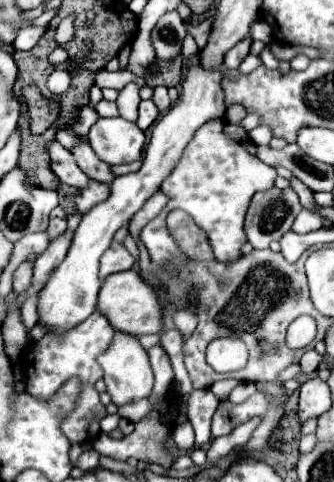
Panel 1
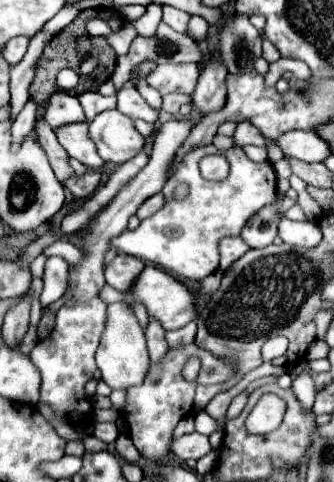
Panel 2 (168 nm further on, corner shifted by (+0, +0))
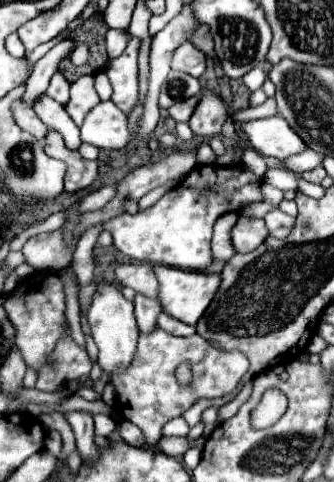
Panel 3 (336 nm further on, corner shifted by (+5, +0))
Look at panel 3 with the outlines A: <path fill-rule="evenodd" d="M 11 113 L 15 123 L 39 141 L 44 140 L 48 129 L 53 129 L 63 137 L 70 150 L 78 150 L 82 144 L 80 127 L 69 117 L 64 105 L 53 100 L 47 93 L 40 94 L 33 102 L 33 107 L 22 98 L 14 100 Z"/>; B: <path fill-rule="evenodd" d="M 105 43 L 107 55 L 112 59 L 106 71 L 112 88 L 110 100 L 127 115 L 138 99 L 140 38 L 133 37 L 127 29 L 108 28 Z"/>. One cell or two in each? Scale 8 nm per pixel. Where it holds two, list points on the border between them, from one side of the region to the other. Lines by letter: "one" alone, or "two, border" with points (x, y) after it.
A: two, border (32, 107), (38, 118), (47, 129)
B: two, border (132, 36), (124, 50), (112, 59)

